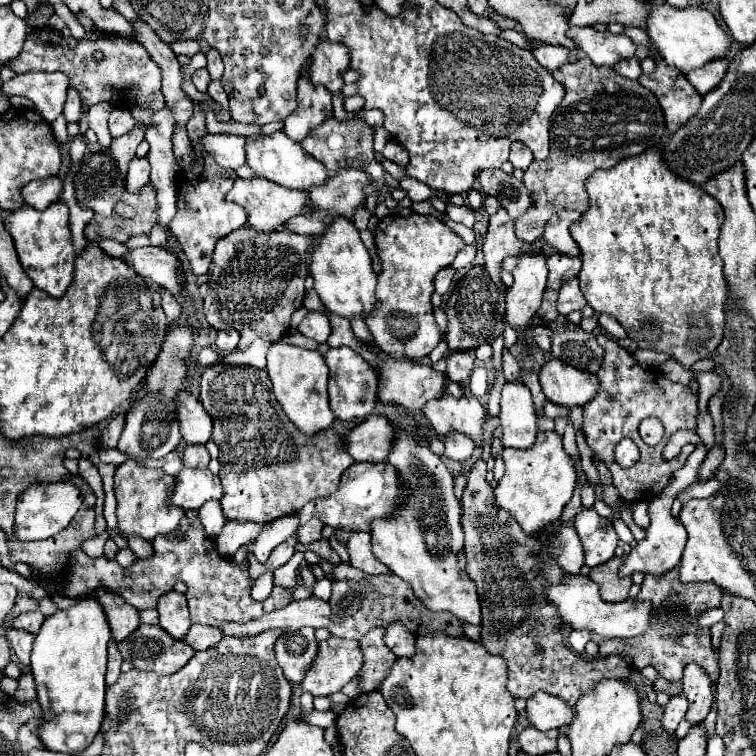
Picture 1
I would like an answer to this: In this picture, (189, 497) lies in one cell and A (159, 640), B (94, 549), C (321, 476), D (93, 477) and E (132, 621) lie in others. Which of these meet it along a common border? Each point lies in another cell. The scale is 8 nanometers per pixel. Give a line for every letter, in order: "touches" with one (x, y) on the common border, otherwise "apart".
A: apart
B: apart
C: touches (221, 486)
D: apart
E: apart

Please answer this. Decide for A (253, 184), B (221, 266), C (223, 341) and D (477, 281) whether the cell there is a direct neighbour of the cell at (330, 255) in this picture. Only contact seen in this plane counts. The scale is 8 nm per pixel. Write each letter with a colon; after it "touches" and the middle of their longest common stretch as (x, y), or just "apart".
A: apart
B: touches (309, 255)
C: apart
D: apart

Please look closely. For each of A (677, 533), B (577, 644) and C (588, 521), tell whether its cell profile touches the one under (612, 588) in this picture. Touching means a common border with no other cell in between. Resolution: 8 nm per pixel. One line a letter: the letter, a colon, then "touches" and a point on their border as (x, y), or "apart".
A: touches (619, 574)
B: apart
C: touches (604, 562)

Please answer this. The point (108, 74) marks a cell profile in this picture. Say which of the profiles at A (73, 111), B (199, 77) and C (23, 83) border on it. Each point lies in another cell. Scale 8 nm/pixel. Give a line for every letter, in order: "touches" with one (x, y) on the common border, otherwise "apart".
A: touches (79, 95)
B: apart
C: touches (48, 71)

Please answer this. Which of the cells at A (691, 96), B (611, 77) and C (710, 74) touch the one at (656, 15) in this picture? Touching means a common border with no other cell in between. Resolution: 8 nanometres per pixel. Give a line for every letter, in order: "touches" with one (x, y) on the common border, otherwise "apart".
A: touches (667, 62)
B: apart
C: touches (705, 64)

